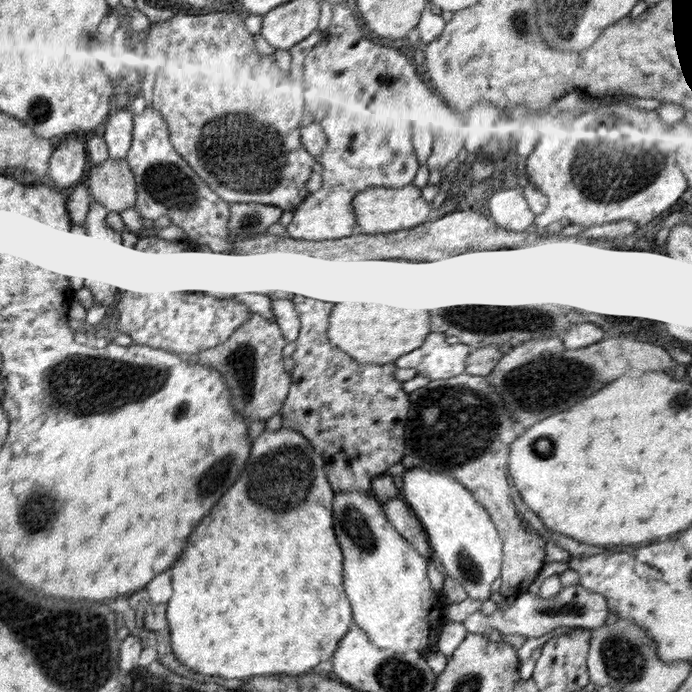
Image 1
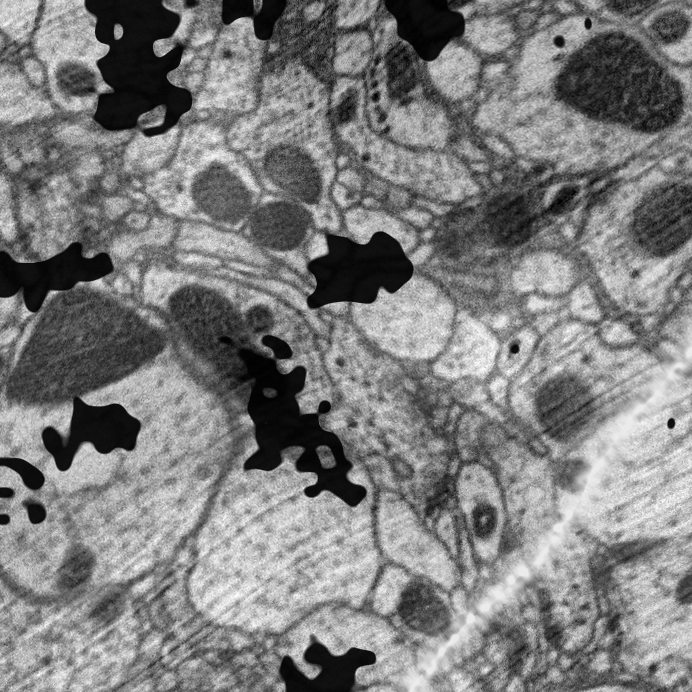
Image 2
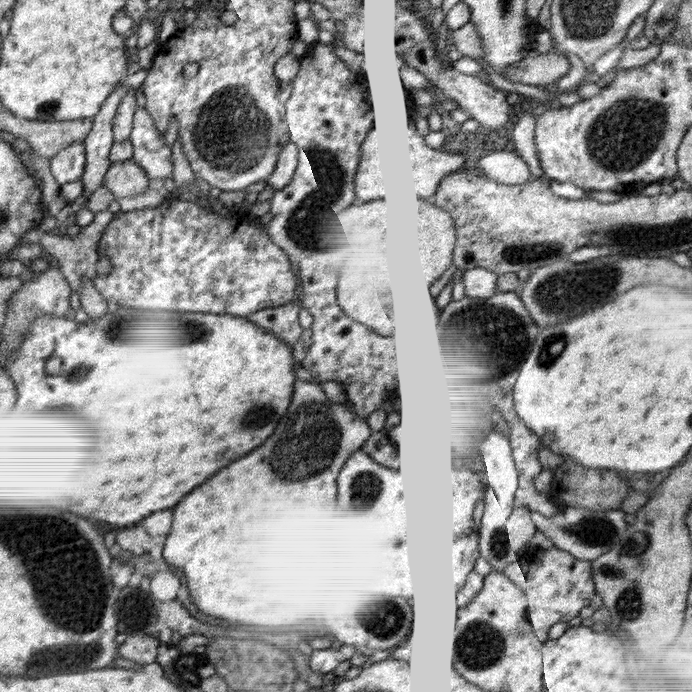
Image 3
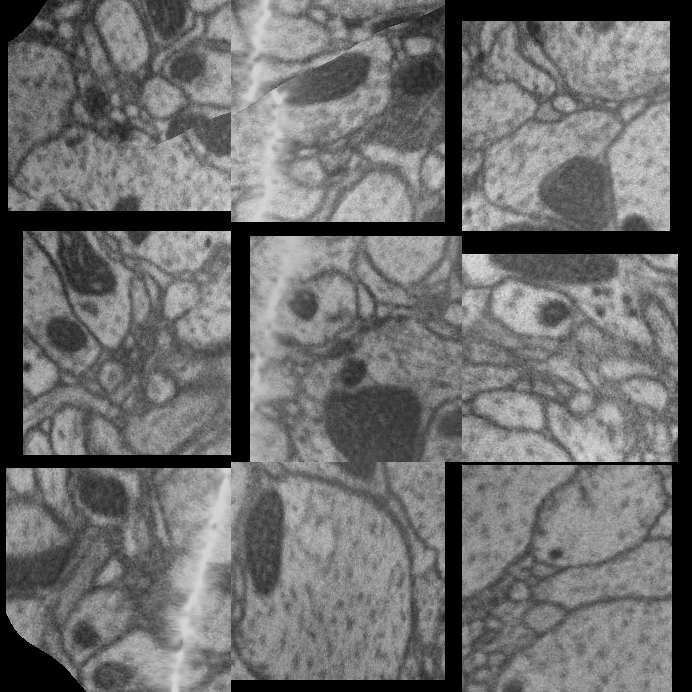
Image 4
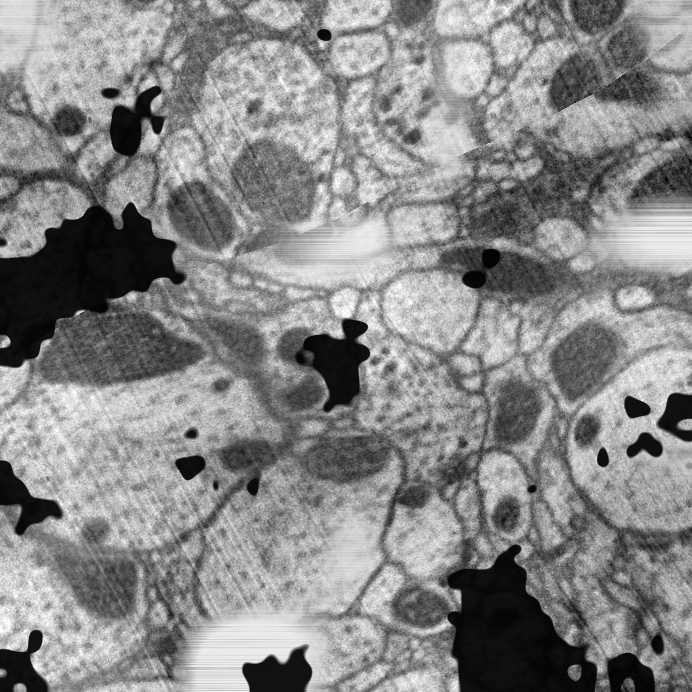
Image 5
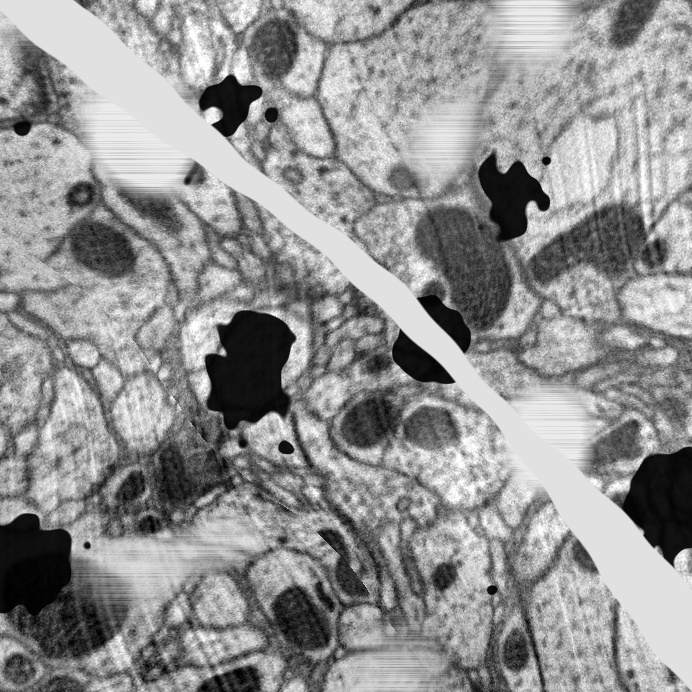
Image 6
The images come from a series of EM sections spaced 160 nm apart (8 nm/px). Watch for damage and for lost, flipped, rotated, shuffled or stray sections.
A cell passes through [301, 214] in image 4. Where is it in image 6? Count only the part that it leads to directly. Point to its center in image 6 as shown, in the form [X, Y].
[272, 436]

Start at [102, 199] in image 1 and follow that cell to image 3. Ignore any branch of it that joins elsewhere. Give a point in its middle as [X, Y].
[128, 178]

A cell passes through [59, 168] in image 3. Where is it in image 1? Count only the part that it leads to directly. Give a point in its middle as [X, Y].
[69, 163]

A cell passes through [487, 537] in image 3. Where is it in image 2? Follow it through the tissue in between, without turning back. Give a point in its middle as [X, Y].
[480, 503]

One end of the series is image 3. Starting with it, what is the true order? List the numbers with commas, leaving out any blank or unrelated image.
3, 1, 5, 2, 6, 4

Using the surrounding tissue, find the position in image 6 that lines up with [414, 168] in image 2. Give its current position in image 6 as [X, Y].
[261, 525]

